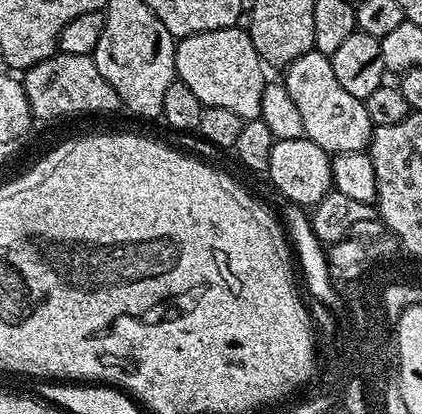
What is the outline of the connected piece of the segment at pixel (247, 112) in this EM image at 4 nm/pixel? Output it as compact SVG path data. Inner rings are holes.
M241 25L193 34L181 39L174 47L177 81L188 84L203 107L228 108L228 112L236 112L236 116L243 120L260 115L260 96L264 96L268 81L265 72L263 60L250 39L249 29Z

